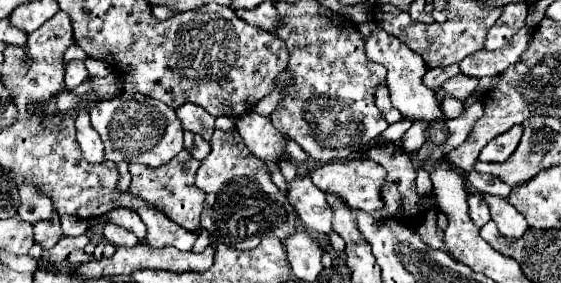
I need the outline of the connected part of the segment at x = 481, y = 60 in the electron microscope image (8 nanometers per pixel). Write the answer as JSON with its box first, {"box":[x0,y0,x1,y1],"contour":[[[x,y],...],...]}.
{"box":[460,27,534,77],"contour":[[[522,27],[512,39],[510,43],[500,49],[500,51],[478,51],[468,55],[462,63],[460,69],[464,75],[472,75],[472,77],[486,77],[486,75],[500,75],[504,69],[508,69],[508,65],[520,61],[524,49],[528,49],[530,41],[532,41],[532,33],[534,27]]]}

